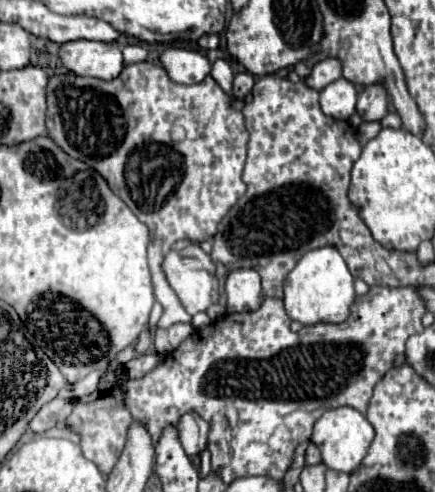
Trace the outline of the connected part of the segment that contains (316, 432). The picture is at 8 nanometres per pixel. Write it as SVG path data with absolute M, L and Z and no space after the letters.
M339 406L339 408L331 408L331 410L323 412L323 416L315 422L311 442L319 448L321 460L323 460L323 464L327 468L331 468L335 472L349 474L365 458L373 436L375 436L373 426L367 422L367 418L361 412L357 412L357 410L349 408L349 406Z

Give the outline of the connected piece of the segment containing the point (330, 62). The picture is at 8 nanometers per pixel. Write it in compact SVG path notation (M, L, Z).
M327 58L327 60L321 60L317 66L313 66L313 72L307 78L301 78L295 70L291 70L287 78L291 82L303 82L313 90L323 90L327 84L341 78L341 64L335 58Z

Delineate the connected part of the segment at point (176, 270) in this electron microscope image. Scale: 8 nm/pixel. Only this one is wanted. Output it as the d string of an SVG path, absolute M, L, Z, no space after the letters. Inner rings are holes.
M189 244L185 250L177 252L171 250L165 260L163 260L163 272L167 276L169 286L173 288L173 292L177 294L177 298L181 300L183 308L193 316L197 312L207 310L213 302L217 302L219 298L219 282L215 278L215 264L211 262L209 254L205 254L199 244Z

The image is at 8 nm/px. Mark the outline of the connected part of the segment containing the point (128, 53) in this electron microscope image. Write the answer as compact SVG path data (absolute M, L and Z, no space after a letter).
M131 44L131 46L123 48L123 58L125 58L125 64L143 62L143 60L147 60L147 50L139 44Z

